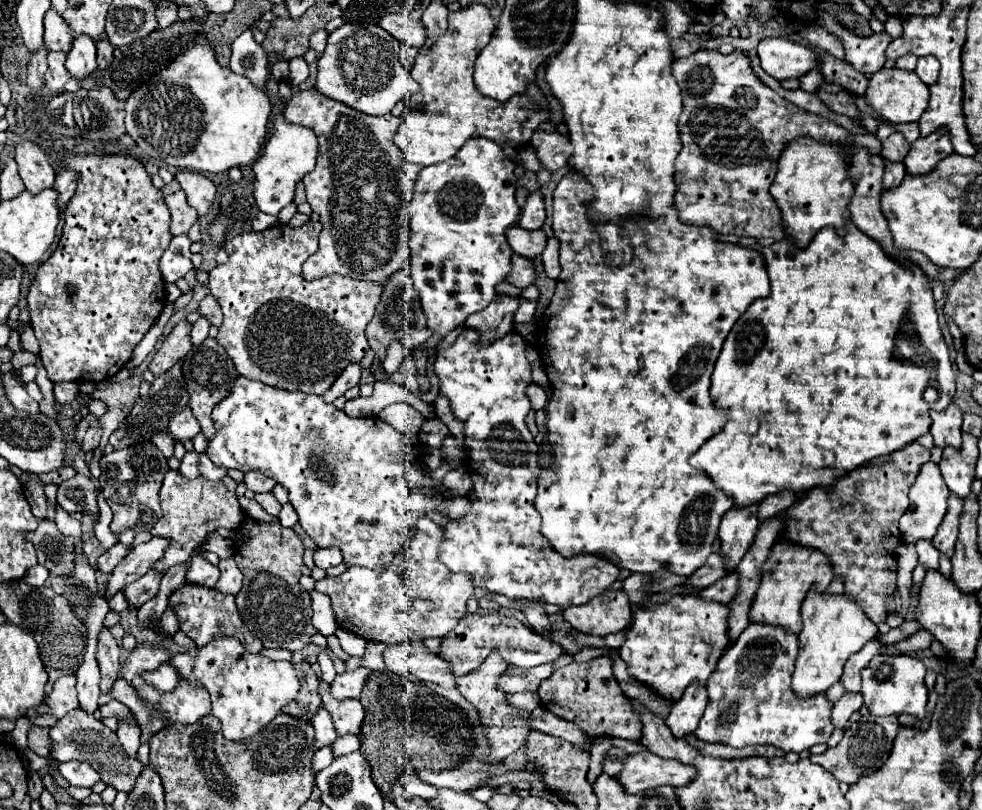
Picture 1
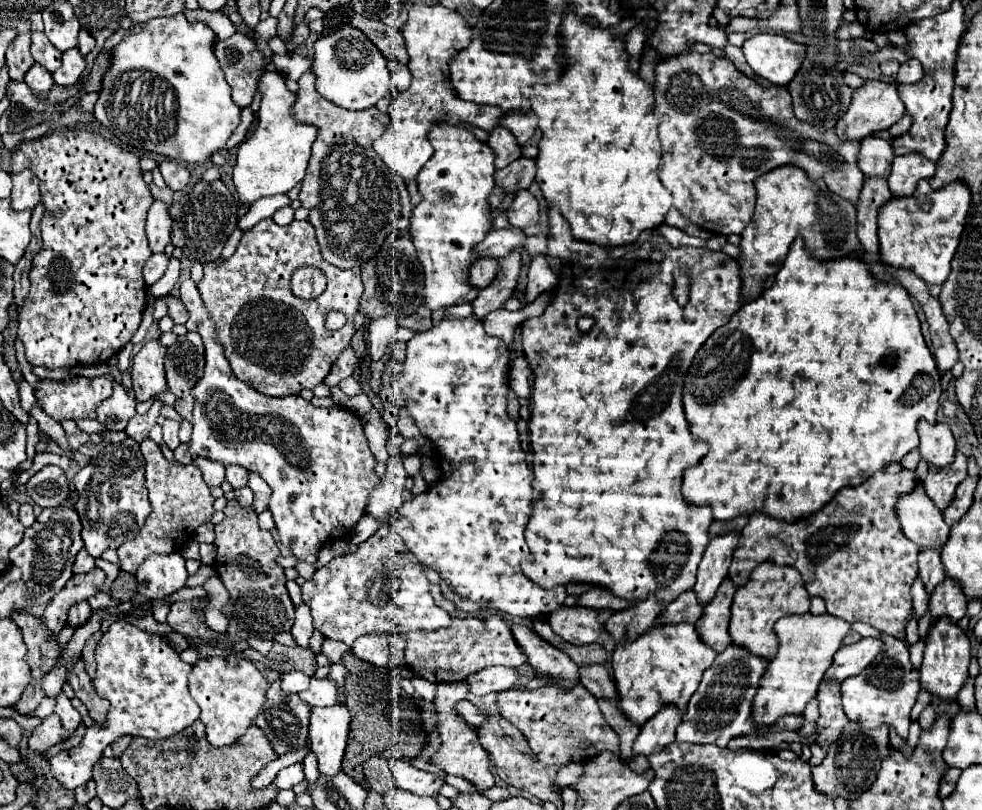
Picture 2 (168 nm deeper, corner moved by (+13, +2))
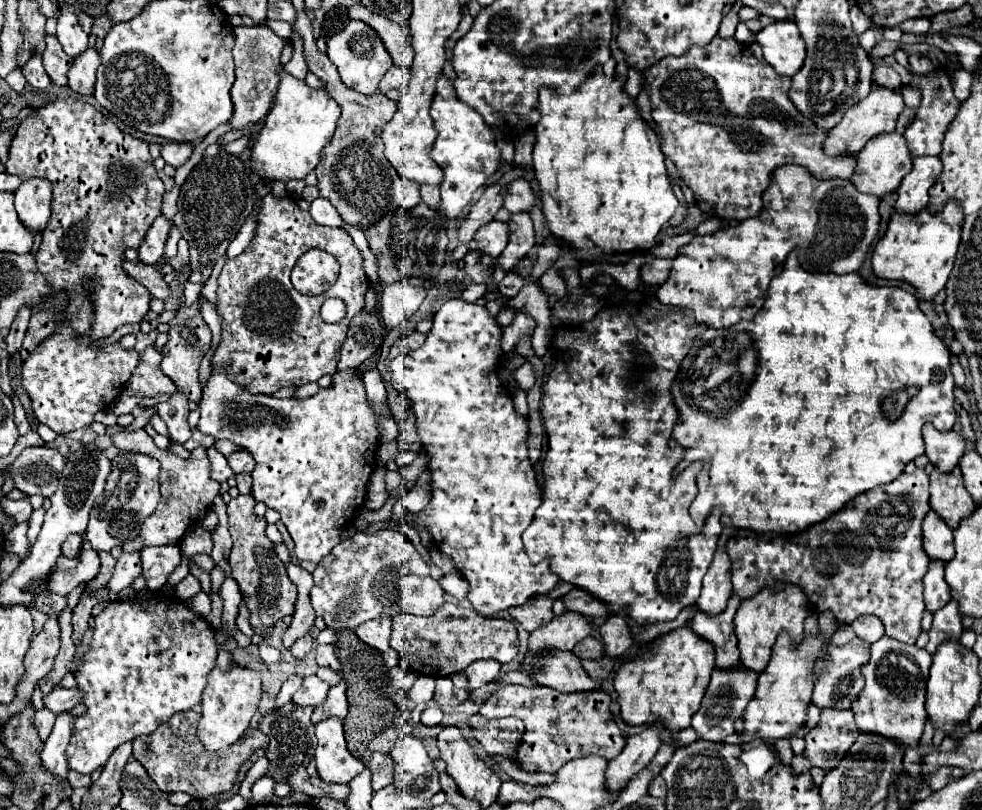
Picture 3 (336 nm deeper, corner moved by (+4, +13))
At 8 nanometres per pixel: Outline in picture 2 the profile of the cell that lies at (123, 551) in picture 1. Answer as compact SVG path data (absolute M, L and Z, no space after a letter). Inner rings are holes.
M81 549L75 557L73 573L89 573L93 567L95 567L95 559L91 559L91 555L85 549Z

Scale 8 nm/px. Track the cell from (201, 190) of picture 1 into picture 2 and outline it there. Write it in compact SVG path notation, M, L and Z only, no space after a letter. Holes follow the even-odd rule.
M161 161L159 171L161 171L167 187L171 187L173 191L179 191L189 183L189 171L177 161Z

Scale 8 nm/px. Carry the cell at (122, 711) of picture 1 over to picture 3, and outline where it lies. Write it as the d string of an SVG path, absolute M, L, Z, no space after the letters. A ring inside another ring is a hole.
M54 688L48 696L44 696L44 704L54 714L60 714L64 710L72 710L76 704L84 700L84 692L78 688Z

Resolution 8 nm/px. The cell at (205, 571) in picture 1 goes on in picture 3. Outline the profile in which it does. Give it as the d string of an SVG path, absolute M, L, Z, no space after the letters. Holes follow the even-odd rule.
M152 546L140 550L140 558L146 586L150 590L160 590L168 582L170 574L180 566L182 552L178 546Z

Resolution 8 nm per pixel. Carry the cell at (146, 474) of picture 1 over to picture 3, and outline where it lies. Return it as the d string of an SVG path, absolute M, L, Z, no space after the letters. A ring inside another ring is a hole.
M118 452L112 460L112 472L106 480L104 494L92 506L86 538L96 552L110 552L112 546L120 546L126 540L136 538L142 522L156 510L160 502L160 482L158 482L160 466L156 458L140 452Z

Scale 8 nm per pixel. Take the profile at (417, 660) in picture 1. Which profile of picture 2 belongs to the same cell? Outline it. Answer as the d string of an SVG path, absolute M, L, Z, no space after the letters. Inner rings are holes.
M367 633L359 639L355 639L353 649L351 649L359 659L377 665L377 667L387 667L389 661L389 637L385 633Z

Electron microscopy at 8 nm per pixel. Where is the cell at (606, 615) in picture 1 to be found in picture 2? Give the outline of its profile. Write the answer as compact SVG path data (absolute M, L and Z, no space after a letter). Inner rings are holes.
M561 607L549 615L549 625L555 635L559 635L565 643L571 645L589 645L595 643L601 633L603 625L599 623L599 611L585 609L585 607Z

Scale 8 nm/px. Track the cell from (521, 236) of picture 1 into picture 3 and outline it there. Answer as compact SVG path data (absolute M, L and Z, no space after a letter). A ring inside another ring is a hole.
M492 220L484 226L480 226L480 230L474 234L474 240L476 240L478 250L490 254L492 258L498 258L502 254L504 246L508 244L508 236L510 236L508 224Z

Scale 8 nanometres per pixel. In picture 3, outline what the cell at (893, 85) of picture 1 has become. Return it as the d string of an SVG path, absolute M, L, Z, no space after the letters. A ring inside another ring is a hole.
M878 86L878 88L872 88L872 92L868 94L868 98L860 100L856 106L852 106L844 118L840 120L840 124L836 128L830 130L826 142L824 142L824 148L826 148L826 154L830 156L836 156L836 154L858 154L864 144L874 138L876 134L882 134L882 132L894 132L896 128L896 118L898 114L904 110L904 100L902 100L902 90L890 90L890 88L884 88L884 86Z

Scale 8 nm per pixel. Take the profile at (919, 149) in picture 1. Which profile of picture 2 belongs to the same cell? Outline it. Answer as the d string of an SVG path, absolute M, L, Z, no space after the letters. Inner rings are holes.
M917 153L895 157L891 177L889 177L889 189L893 197L909 197L915 193L917 183L921 179L929 179L935 173L935 163L923 159Z

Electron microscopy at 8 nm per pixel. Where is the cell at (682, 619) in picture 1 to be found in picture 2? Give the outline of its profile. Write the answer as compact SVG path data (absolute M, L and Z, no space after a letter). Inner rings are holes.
M689 623L651 627L635 641L613 651L611 663L619 693L619 711L637 727L649 721L663 705L675 705L685 713L703 671L713 663L715 655L717 653L699 639L695 627Z

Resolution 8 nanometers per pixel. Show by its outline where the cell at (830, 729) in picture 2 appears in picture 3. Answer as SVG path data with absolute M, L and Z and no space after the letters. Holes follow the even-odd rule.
M824 708L818 726L806 734L806 756L812 766L820 766L826 772L840 762L848 748L858 738L858 726L850 708Z

